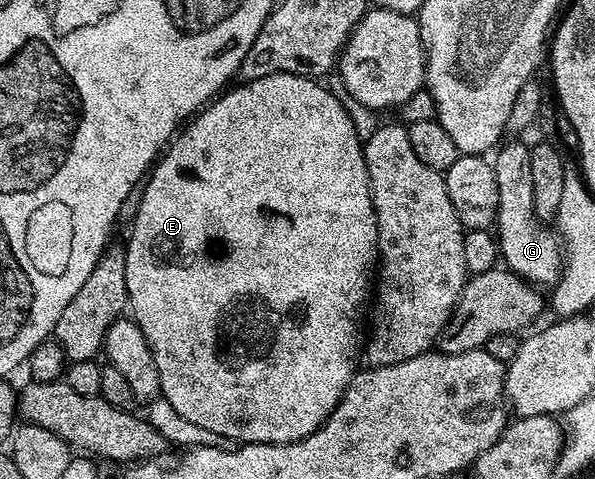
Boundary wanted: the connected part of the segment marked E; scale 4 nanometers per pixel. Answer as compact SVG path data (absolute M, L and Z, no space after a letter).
M276 73L268 77L260 77L251 83L239 82L238 87L231 86L229 89L223 90L213 102L203 107L179 130L169 146L165 148L161 158L153 164L152 170L141 188L141 191L143 190L142 200L138 203L138 212L135 210L132 215L132 226L128 231L130 240L125 240L124 243L126 248L126 280L130 294L128 307L131 312L134 310L132 318L144 333L144 337L148 341L148 349L152 349L152 361L156 361L156 373L160 373L161 398L167 399L188 421L200 425L200 429L208 429L208 433L220 433L220 437L238 445L247 443L295 443L311 435L336 409L336 405L342 399L342 394L346 392L352 381L354 372L359 370L358 357L360 361L360 356L364 351L364 324L368 319L368 300L372 295L372 272L378 263L376 209L372 205L368 171L365 168L363 140L360 137L358 139L358 131L354 128L354 119L346 112L345 105L328 88L321 87L318 83L321 82L314 77L293 75L292 73Z

